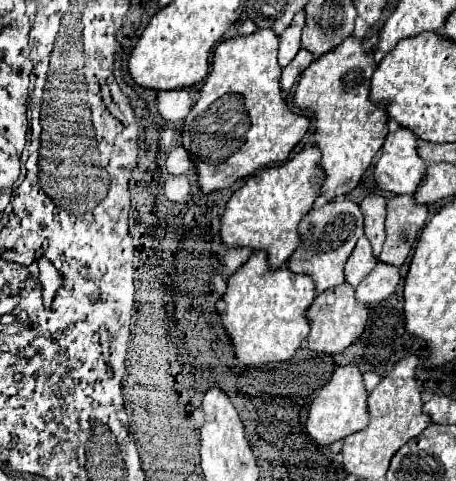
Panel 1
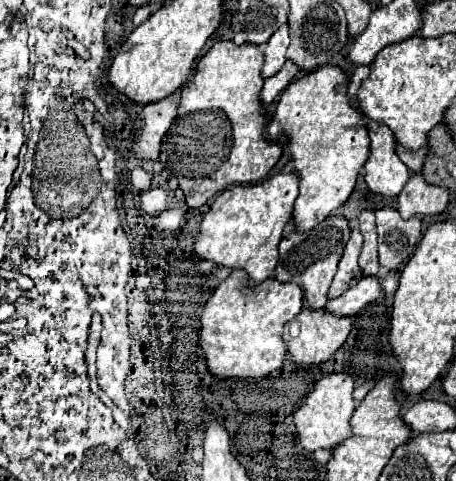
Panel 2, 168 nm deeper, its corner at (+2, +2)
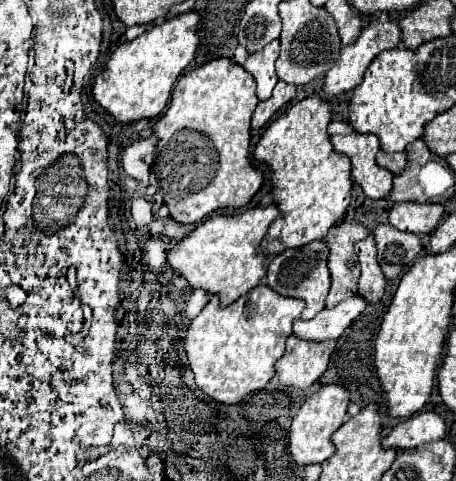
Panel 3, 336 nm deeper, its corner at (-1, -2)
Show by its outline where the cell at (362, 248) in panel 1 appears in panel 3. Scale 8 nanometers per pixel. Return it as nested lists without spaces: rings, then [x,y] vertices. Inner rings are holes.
[[[342,222],[326,236],[326,246],[330,250],[328,270],[330,270],[330,294],[326,298],[326,308],[334,308],[342,300],[350,298],[358,290],[358,262],[354,258],[354,244],[368,236],[368,230],[358,222]]]

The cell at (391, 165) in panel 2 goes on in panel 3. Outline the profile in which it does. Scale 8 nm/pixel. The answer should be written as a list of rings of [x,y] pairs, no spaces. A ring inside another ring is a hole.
[[[334,134],[330,136],[330,142],[334,146],[334,152],[344,154],[352,162],[352,180],[360,184],[364,194],[372,200],[384,198],[386,192],[392,190],[392,174],[390,170],[382,170],[374,162],[374,154],[380,150],[378,138],[372,138],[372,134]]]

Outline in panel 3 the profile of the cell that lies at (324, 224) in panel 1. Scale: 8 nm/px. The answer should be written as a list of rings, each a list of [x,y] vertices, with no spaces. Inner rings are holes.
[[[322,240],[306,244],[298,250],[286,250],[280,256],[272,258],[268,264],[268,286],[288,298],[300,298],[306,302],[306,308],[302,312],[302,320],[314,318],[322,308],[326,294],[330,290],[330,272],[328,272],[328,250]]]

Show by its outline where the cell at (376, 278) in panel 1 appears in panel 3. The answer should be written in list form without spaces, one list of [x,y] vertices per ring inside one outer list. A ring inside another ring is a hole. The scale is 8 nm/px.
[[[360,296],[348,298],[334,308],[324,308],[312,320],[298,320],[292,326],[292,334],[300,340],[336,340],[348,328],[348,324],[366,308],[366,300]]]

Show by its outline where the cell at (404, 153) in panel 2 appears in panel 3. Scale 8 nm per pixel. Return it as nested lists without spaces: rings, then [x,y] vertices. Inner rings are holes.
[[[378,152],[376,154],[376,164],[380,168],[390,170],[392,174],[400,174],[406,166],[406,154],[398,152],[398,154],[386,154],[386,152]]]

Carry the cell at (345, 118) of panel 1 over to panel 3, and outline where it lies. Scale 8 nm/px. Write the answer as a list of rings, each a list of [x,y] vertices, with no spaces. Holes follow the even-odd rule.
[[[318,96],[304,98],[278,114],[256,144],[254,158],[258,164],[268,166],[272,202],[282,212],[282,218],[276,218],[270,224],[266,238],[258,246],[258,254],[270,258],[288,248],[300,248],[308,242],[322,240],[346,212],[352,190],[350,162],[340,154],[334,154],[326,132],[328,124],[330,104]]]

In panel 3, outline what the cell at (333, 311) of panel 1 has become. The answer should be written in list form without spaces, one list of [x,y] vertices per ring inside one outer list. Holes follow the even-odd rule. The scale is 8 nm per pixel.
[[[290,336],[286,342],[284,356],[274,364],[278,382],[282,386],[306,390],[326,372],[334,346],[336,340],[306,342]]]

